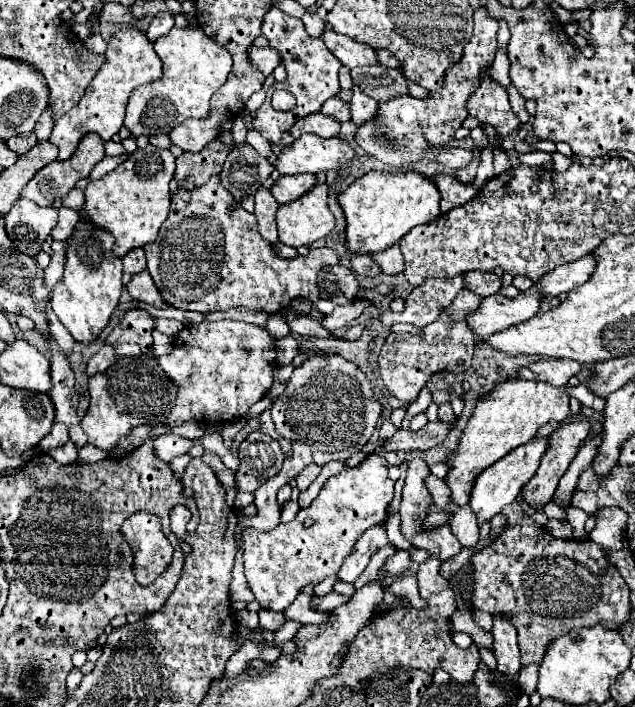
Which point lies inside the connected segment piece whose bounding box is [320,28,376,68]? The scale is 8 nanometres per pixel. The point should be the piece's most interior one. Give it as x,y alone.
350,53

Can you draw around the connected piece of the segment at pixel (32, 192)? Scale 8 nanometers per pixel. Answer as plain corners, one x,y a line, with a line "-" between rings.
90,132
90,134
86,134
86,138
80,140
80,144
78,144
76,152
70,156
70,160
54,160
54,162
46,164
44,168
40,168
34,174
34,178
26,184
20,198
34,200
40,206
56,206
58,208
60,200
74,188
76,180
86,178
90,174
90,170
94,168
94,164
100,162
102,158
104,158
104,140
96,132

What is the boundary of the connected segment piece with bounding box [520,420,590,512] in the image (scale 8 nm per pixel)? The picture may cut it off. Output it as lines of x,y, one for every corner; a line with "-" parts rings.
582,420
582,422
564,424
552,434
550,446
542,456
536,474
528,480
526,488
522,488
520,492
522,502
526,502
532,510
542,512
542,508
552,500
558,480
566,472
568,464
574,460
576,448
588,436
588,432
590,432
590,424

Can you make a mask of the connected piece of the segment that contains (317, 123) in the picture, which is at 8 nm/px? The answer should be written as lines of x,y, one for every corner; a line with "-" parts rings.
316,112
314,116
304,116
292,128
294,128
294,138
300,138
300,134
304,132
314,132
322,138
332,138
340,134
340,126
342,126
340,120
334,120
322,112

